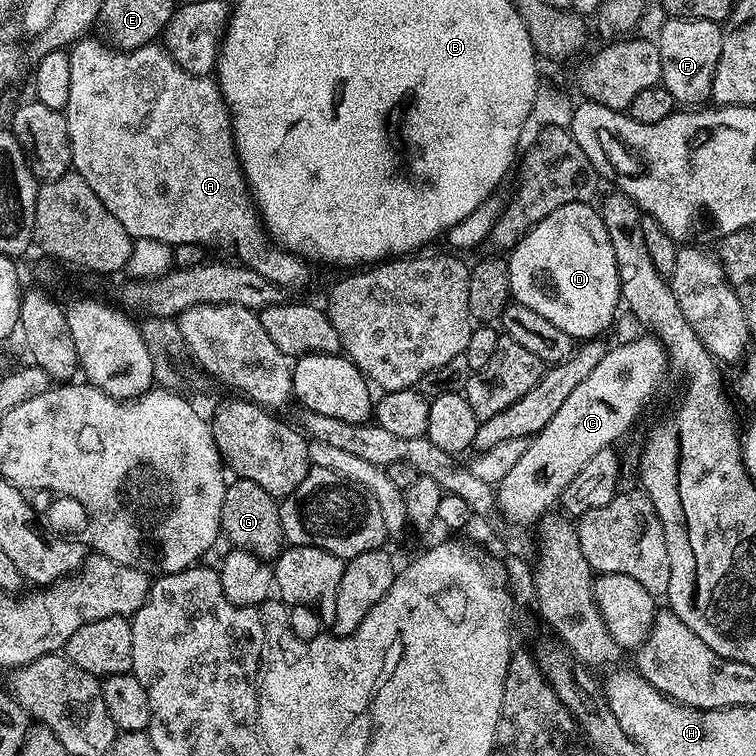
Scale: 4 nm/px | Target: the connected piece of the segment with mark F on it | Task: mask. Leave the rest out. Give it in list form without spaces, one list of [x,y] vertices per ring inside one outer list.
[[[690,18],[665,19],[660,28],[656,45],[662,58],[660,84],[680,106],[704,106],[711,101],[714,70],[718,66],[718,54],[722,54],[722,28],[709,20]]]

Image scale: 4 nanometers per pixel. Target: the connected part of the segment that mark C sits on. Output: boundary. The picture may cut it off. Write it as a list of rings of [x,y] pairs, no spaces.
[[[640,335],[636,341],[629,344],[613,343],[605,351],[602,362],[598,362],[598,366],[594,366],[594,370],[590,370],[590,374],[586,374],[586,378],[582,378],[578,386],[574,386],[574,391],[567,396],[566,402],[562,402],[558,414],[554,414],[554,418],[546,422],[546,426],[536,437],[525,443],[524,453],[499,482],[496,488],[499,515],[504,515],[509,525],[532,526],[549,510],[555,509],[566,486],[574,482],[574,474],[578,474],[582,466],[586,466],[586,462],[590,462],[594,454],[598,454],[598,450],[615,445],[615,440],[622,439],[631,430],[640,407],[655,392],[664,371],[669,371],[669,368],[668,354],[655,335]]]

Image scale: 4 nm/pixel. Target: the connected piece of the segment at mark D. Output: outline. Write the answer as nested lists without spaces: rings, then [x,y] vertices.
[[[591,203],[563,204],[558,210],[546,214],[511,249],[508,261],[510,296],[515,303],[542,314],[547,321],[564,330],[576,342],[599,337],[613,327],[622,297],[618,282],[618,266],[614,262],[614,250],[610,247],[610,234],[602,222],[599,211]]]

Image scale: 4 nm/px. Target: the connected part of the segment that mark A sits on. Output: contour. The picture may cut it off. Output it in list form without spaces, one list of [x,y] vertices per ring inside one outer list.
[[[88,34],[67,49],[70,58],[70,102],[66,102],[63,114],[66,118],[66,126],[70,130],[70,154],[75,175],[81,176],[86,186],[90,186],[94,194],[98,194],[102,206],[106,206],[106,210],[110,210],[110,214],[114,214],[114,218],[118,218],[118,222],[126,226],[133,241],[154,239],[171,246],[221,244],[222,247],[236,252],[235,259],[245,268],[262,274],[262,278],[279,285],[282,290],[302,287],[308,280],[309,261],[294,252],[289,252],[287,248],[280,247],[275,242],[270,243],[270,237],[264,231],[264,221],[260,219],[259,211],[250,199],[248,181],[244,179],[244,171],[240,169],[240,159],[236,153],[236,143],[232,133],[232,116],[228,112],[224,95],[220,92],[220,85],[212,76],[195,76],[182,70],[182,66],[178,66],[178,62],[174,62],[174,58],[170,58],[168,51],[159,43],[153,42],[129,52],[121,52],[119,48],[109,46],[103,39],[95,40],[93,36]]]

